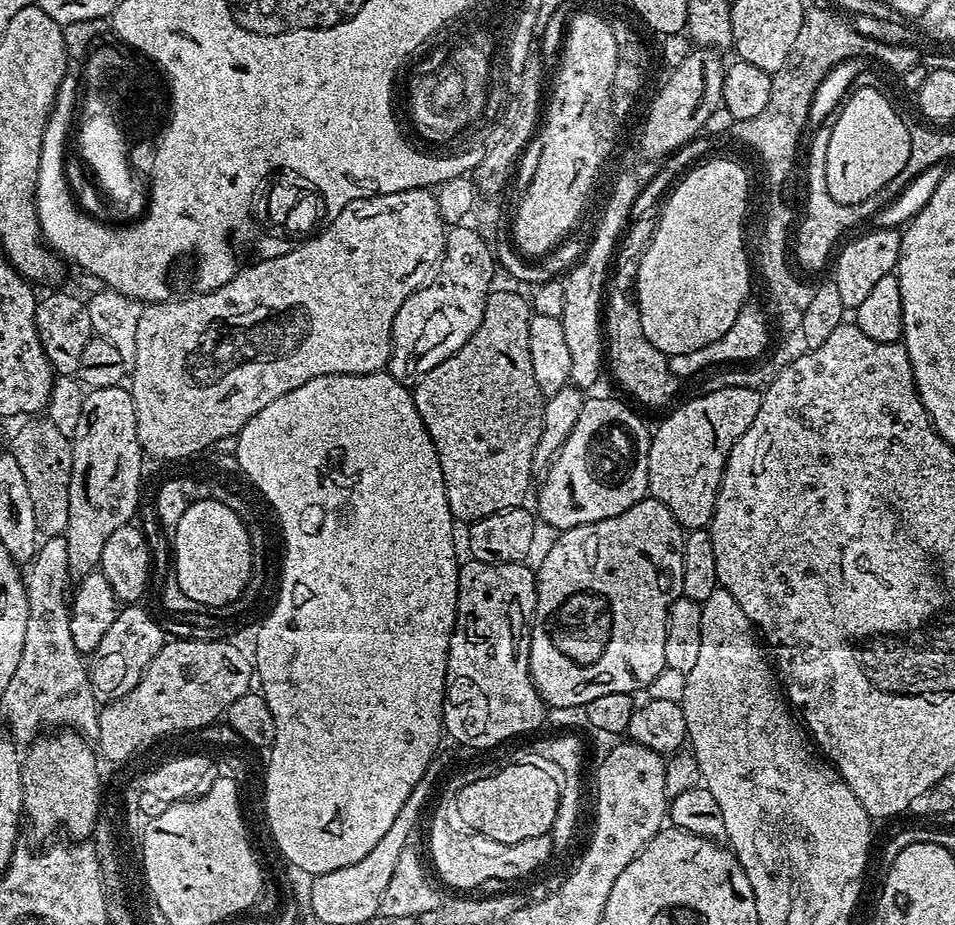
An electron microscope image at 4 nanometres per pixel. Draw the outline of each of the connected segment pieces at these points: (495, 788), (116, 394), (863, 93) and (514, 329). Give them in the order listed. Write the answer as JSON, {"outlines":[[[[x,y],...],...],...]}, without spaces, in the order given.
{"outlines":[[[[533,764],[530,768],[509,768],[495,779],[484,777],[482,782],[470,782],[457,794],[458,814],[461,815],[463,827],[470,832],[490,838],[494,842],[526,842],[526,838],[538,838],[549,835],[555,814],[558,813],[560,781],[551,772]]],[[[120,384],[91,389],[82,402],[82,414],[70,441],[73,464],[69,476],[69,522],[63,535],[69,558],[68,572],[72,578],[83,578],[99,569],[102,546],[106,546],[118,526],[133,519],[140,504],[140,479],[144,476],[146,457],[138,442],[138,418],[131,391]]],[[[860,88],[844,104],[837,120],[831,121],[832,133],[826,146],[826,190],[830,190],[830,198],[843,204],[857,204],[866,198],[883,193],[886,182],[894,178],[906,166],[906,158],[910,158],[909,125],[892,109],[892,104],[880,92],[872,88]]],[[[498,288],[489,291],[478,330],[474,330],[467,342],[450,354],[450,358],[438,362],[434,370],[419,377],[411,389],[414,406],[418,406],[418,414],[436,447],[446,498],[457,521],[475,522],[490,514],[519,508],[527,496],[529,499],[533,487],[532,463],[538,438],[542,435],[546,399],[534,379],[534,366],[530,366],[530,322],[534,311],[527,295],[524,297],[520,292]]]]}

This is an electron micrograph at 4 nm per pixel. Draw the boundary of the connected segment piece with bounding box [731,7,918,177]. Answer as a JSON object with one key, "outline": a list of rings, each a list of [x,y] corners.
{"outline":[[[812,7],[805,11],[802,47],[799,49],[800,61],[796,65],[793,63],[787,70],[773,75],[770,102],[766,110],[762,110],[762,114],[755,118],[735,121],[732,127],[731,135],[737,136],[746,147],[753,148],[760,155],[764,172],[784,170],[789,177],[793,175],[796,151],[800,148],[800,135],[808,124],[808,115],[812,112],[811,104],[815,102],[824,79],[839,64],[844,64],[847,60],[856,60],[859,56],[869,56],[872,60],[881,60],[886,67],[893,68],[900,74],[906,74],[911,68],[917,67],[918,60],[914,49],[907,48],[904,44],[879,44],[878,41],[863,36],[858,29],[851,28],[843,20],[845,19],[843,15],[832,12]]]}

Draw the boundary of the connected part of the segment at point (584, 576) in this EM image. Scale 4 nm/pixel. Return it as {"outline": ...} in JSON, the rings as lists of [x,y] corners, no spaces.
{"outline":[[[651,498],[638,501],[630,510],[618,514],[614,518],[602,518],[602,522],[590,522],[582,526],[563,529],[560,536],[548,548],[548,553],[540,560],[540,568],[536,574],[536,611],[530,617],[530,631],[526,636],[526,651],[528,654],[528,669],[532,675],[532,685],[544,700],[549,709],[576,708],[583,709],[584,705],[594,702],[594,698],[602,694],[633,694],[643,693],[662,674],[666,666],[666,618],[674,600],[683,596],[682,590],[682,546],[686,532],[680,523],[662,506],[662,502]]]}

